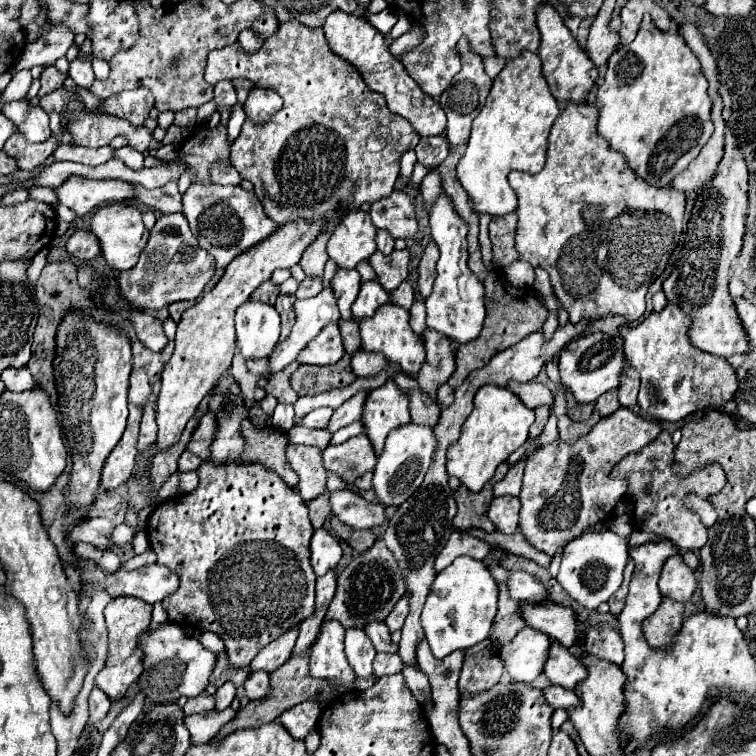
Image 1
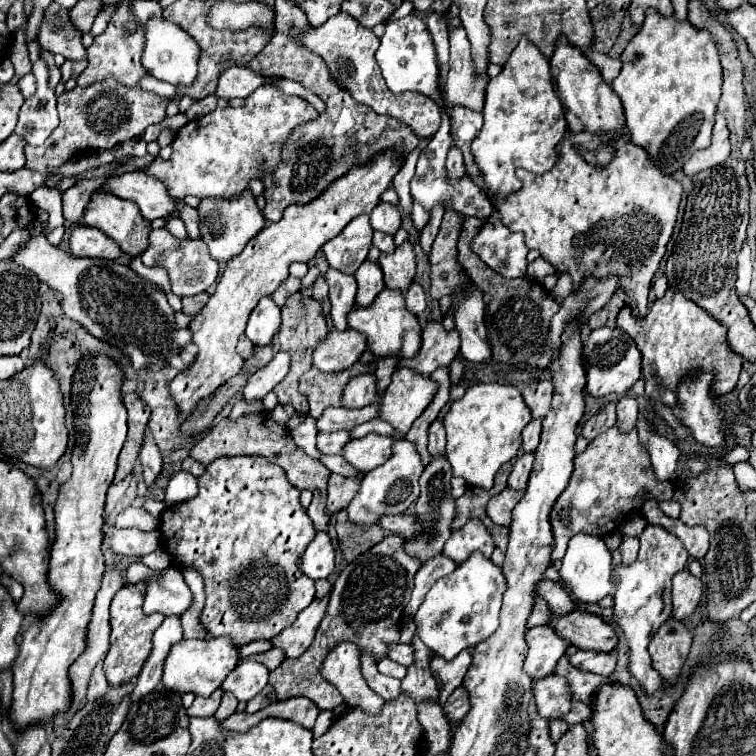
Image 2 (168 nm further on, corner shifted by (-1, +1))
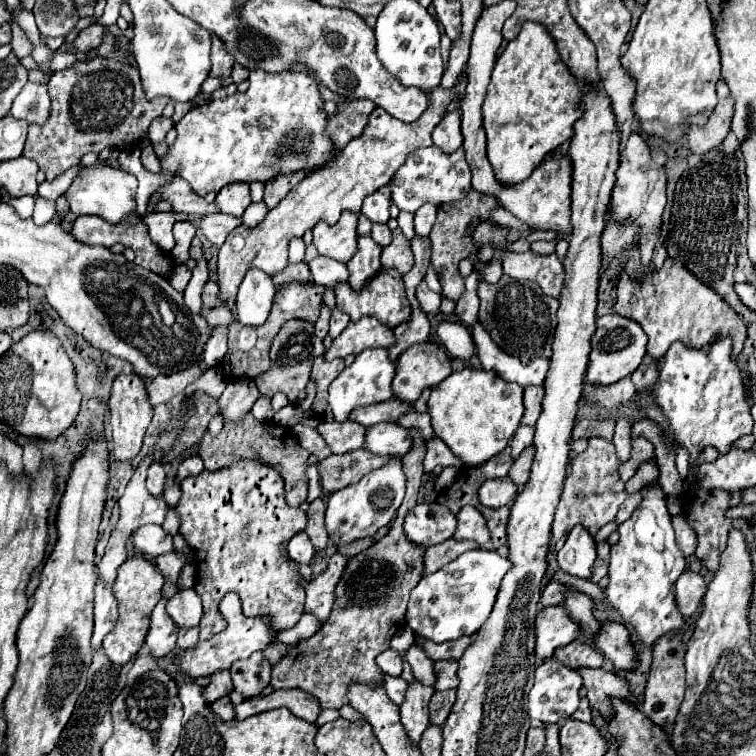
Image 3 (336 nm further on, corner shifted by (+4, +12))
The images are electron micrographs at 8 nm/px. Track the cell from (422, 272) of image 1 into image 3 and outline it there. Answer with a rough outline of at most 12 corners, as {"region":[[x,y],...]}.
{"region":[[476,190],[438,208],[430,232],[432,268],[444,296],[464,292],[458,262],[476,250],[474,216],[490,220],[498,202]]}

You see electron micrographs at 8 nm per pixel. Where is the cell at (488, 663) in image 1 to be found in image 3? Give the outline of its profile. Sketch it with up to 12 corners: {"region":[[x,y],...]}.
{"region":[[456,690],[434,692],[430,722],[442,726]]}

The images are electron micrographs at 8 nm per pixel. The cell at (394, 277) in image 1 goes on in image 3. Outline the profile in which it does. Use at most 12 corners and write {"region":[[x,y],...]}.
{"region":[[400,228],[382,248],[382,268],[406,274],[414,264],[408,238]]}

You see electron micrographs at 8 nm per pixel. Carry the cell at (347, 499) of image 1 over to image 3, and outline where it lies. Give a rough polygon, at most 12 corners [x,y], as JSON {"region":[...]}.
{"region":[[416,504],[404,518],[408,540],[434,546],[452,538],[456,516]]}

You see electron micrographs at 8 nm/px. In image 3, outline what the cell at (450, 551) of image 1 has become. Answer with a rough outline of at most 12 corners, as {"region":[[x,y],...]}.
{"region":[[474,506],[458,514],[454,540],[472,540],[484,546],[490,532]]}

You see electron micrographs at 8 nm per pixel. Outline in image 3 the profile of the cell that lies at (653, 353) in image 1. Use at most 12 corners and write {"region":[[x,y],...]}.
{"region":[[678,260],[650,284],[622,272],[614,310],[648,336],[660,362],[676,340],[704,348],[744,322]]}

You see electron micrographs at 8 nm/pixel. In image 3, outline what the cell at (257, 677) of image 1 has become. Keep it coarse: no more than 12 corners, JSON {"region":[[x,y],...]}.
{"region":[[254,652],[230,668],[234,690],[258,696],[270,684],[272,664]]}

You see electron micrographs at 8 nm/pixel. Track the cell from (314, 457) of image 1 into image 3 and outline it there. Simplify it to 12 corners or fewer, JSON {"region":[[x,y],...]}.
{"region":[[310,502],[306,534],[316,550],[326,548],[324,502]]}

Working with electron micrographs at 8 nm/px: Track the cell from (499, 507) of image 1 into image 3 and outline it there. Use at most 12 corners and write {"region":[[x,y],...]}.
{"region":[[508,478],[486,480],[478,490],[482,506],[512,504],[518,486]]}

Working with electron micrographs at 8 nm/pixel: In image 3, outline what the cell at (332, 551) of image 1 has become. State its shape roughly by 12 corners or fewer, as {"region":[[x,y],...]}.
{"region":[[306,532],[296,534],[288,554],[298,564],[310,564],[316,548]]}

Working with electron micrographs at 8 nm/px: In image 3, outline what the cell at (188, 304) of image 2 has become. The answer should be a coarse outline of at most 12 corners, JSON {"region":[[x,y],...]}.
{"region":[[208,280],[202,290],[206,308],[218,306],[218,284]]}

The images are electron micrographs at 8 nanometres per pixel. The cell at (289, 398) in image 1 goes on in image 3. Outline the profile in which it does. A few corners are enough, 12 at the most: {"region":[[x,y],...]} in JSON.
{"region":[[288,320],[276,334],[264,396],[306,398],[312,360],[324,354],[314,324]]}

